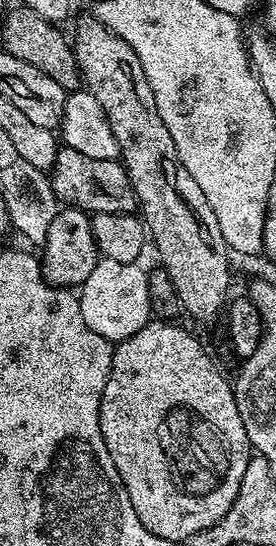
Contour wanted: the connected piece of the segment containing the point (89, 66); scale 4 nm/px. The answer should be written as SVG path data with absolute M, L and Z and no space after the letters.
M103 21L80 22L74 37L72 35L72 44L81 84L94 96L96 103L100 103L108 119L108 127L112 127L112 135L116 135L119 158L138 197L140 217L148 230L149 240L158 248L161 268L168 271L185 316L202 325L210 325L217 317L219 320L231 296L232 257L224 243L224 235L220 235L220 223L216 223L216 215L212 215L212 207L208 207L208 199L204 199L204 191L200 191L196 179L192 179L180 163L176 143L172 143L172 135L168 135L168 127L164 127L164 119L160 119L160 111L156 111L156 95L152 95L148 75L144 75L144 67L140 67L136 51L132 51L132 47L128 47L128 43L124 43L124 39L120 39Z

